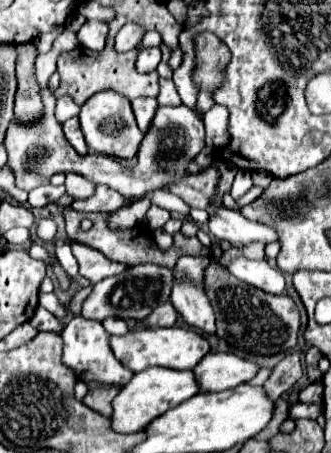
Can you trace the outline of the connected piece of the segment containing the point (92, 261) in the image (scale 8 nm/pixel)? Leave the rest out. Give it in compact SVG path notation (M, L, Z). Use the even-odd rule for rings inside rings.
M69 242L69 244L71 244L71 250L73 250L73 256L79 262L79 272L85 278L89 278L93 284L107 278L107 276L121 274L127 268L125 264L113 262L113 260L105 258L101 252L89 248L89 246L83 246L79 242Z

